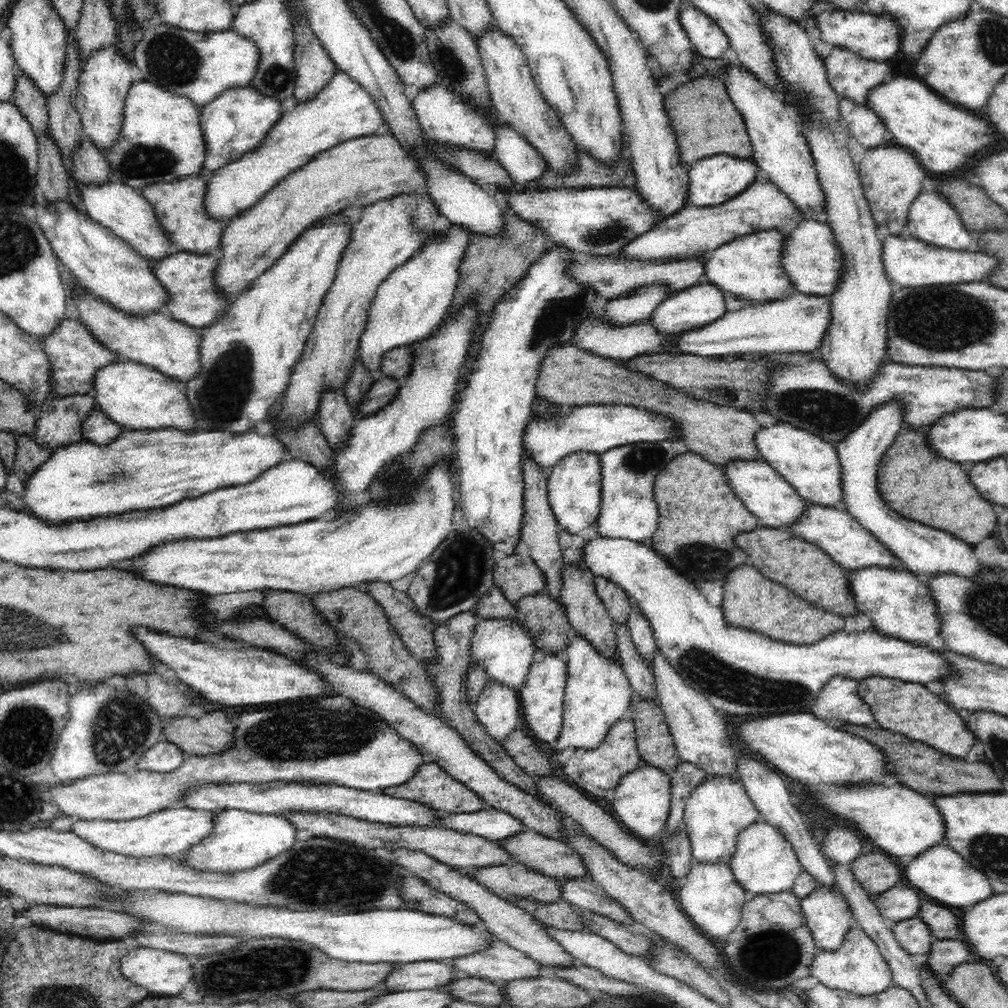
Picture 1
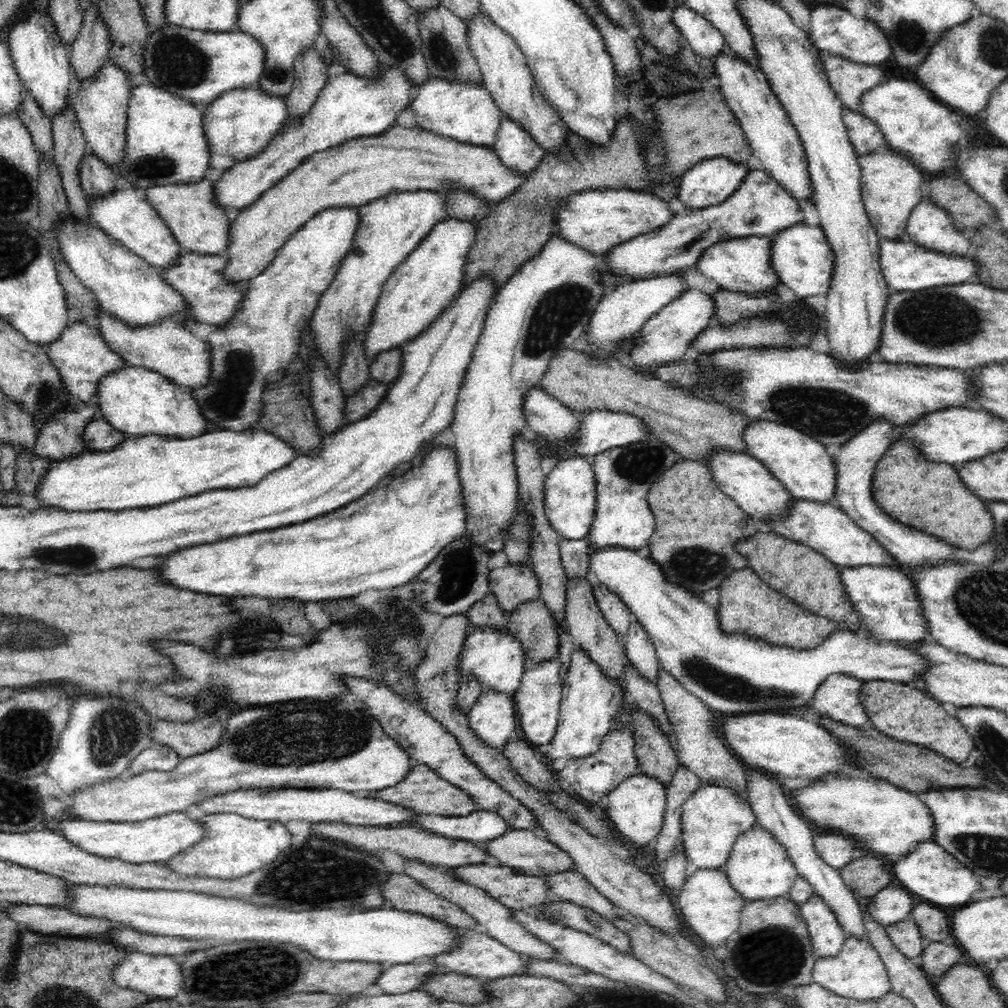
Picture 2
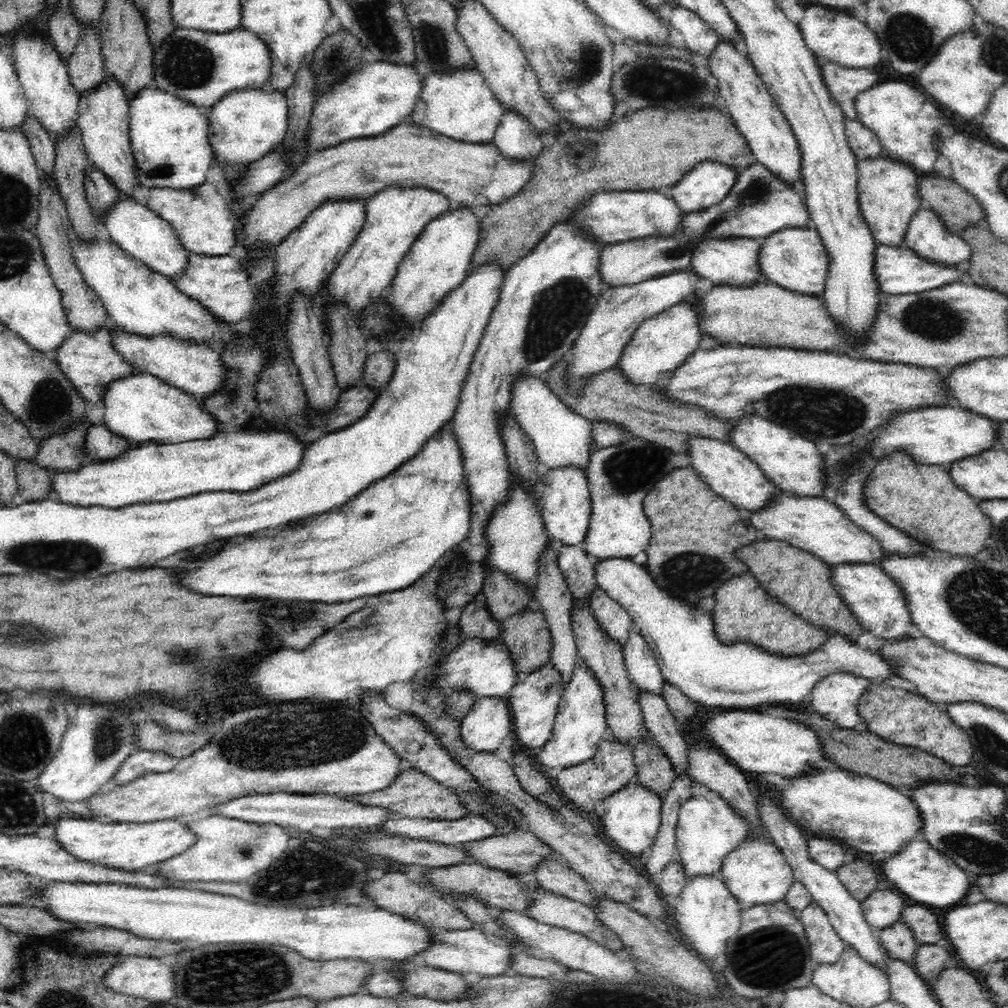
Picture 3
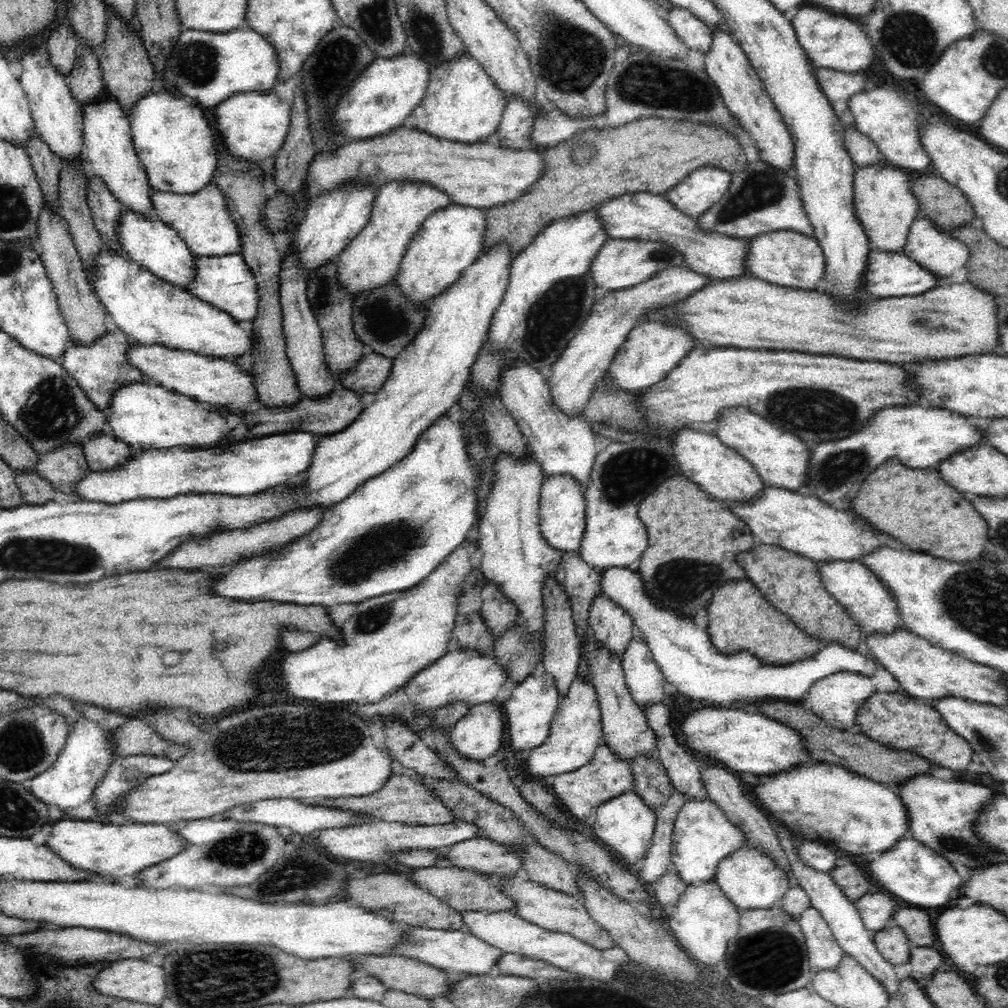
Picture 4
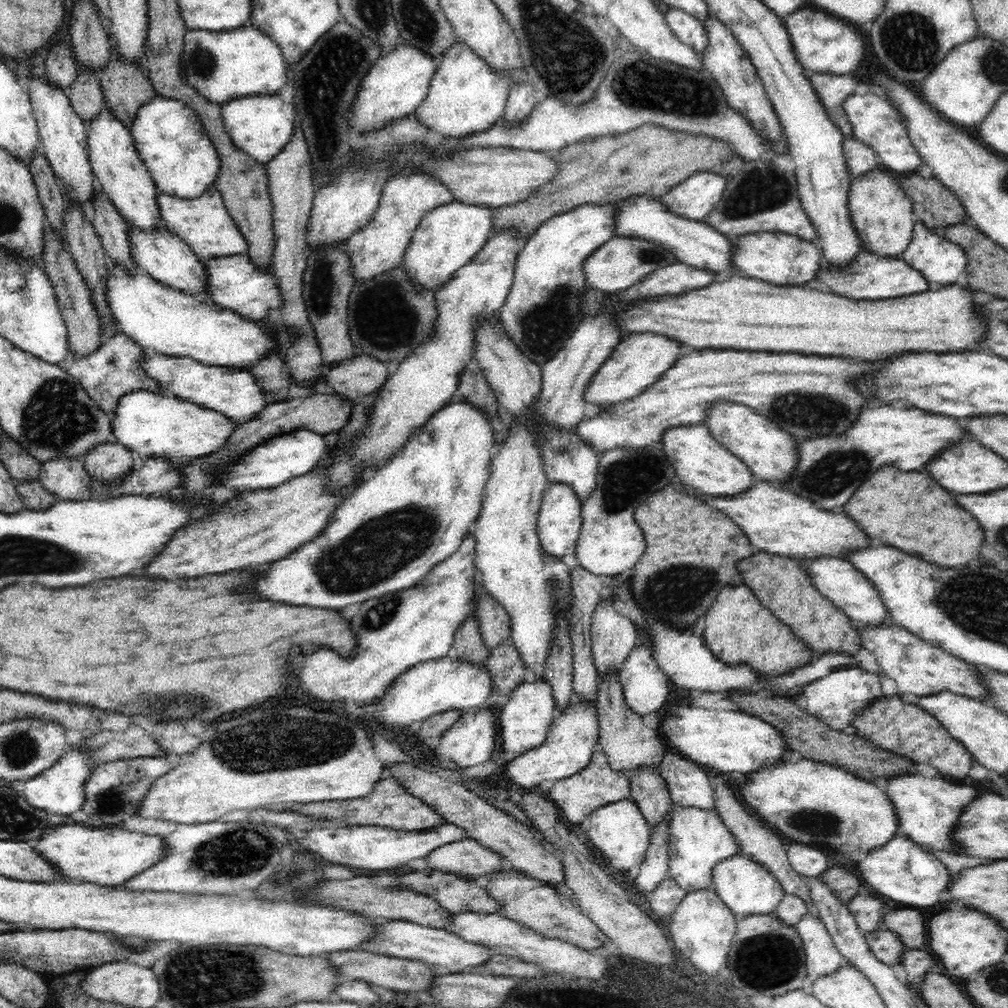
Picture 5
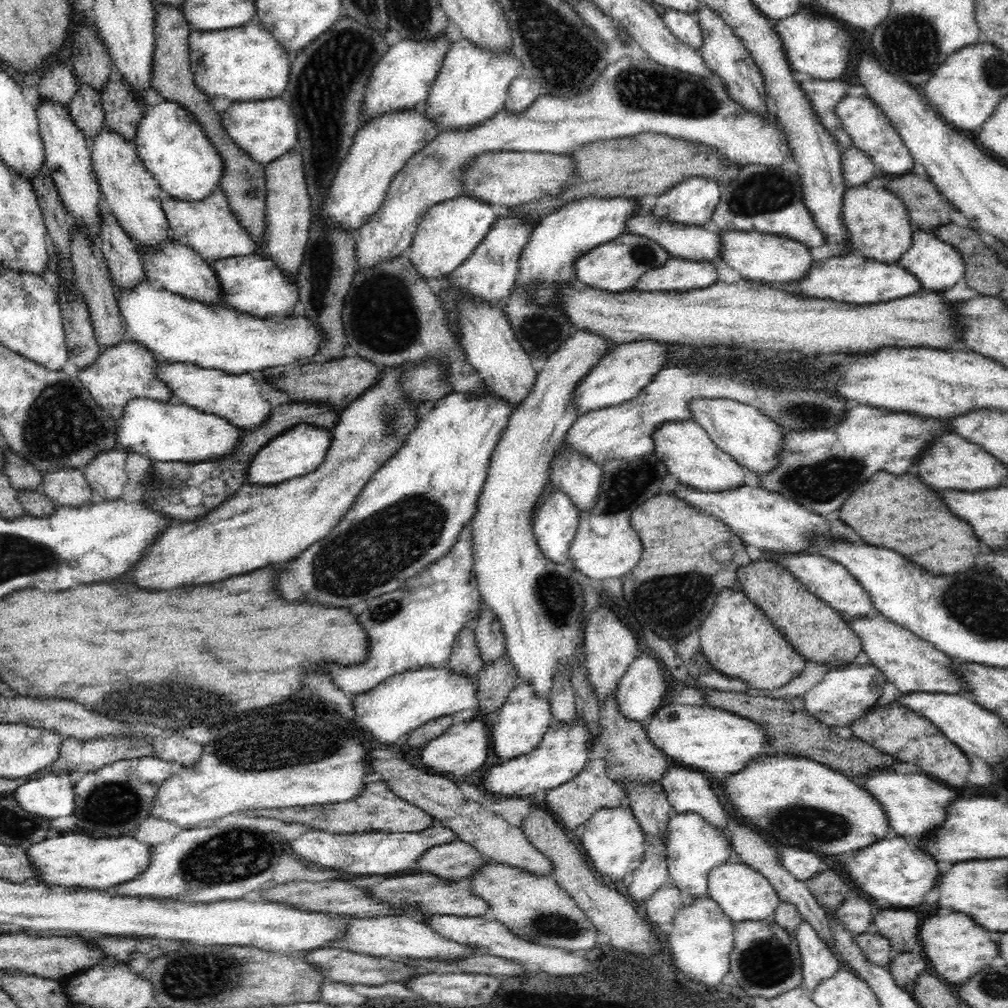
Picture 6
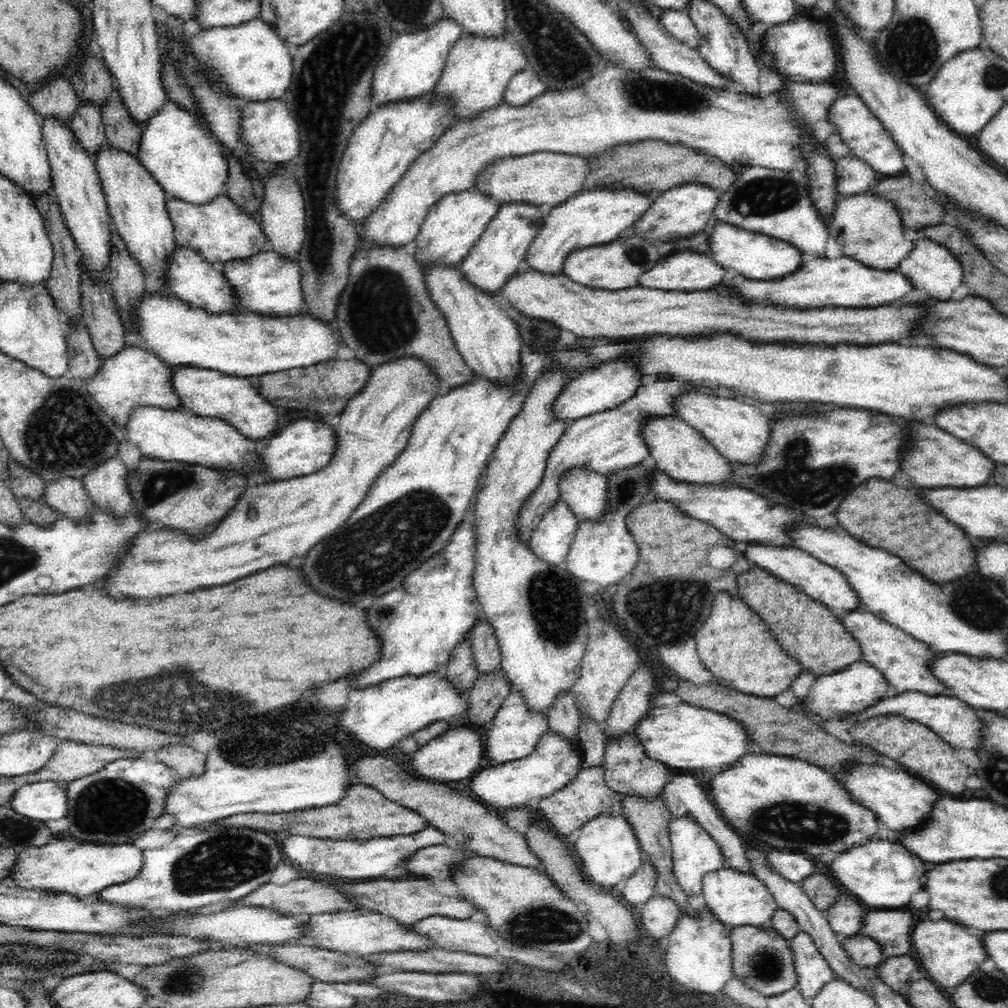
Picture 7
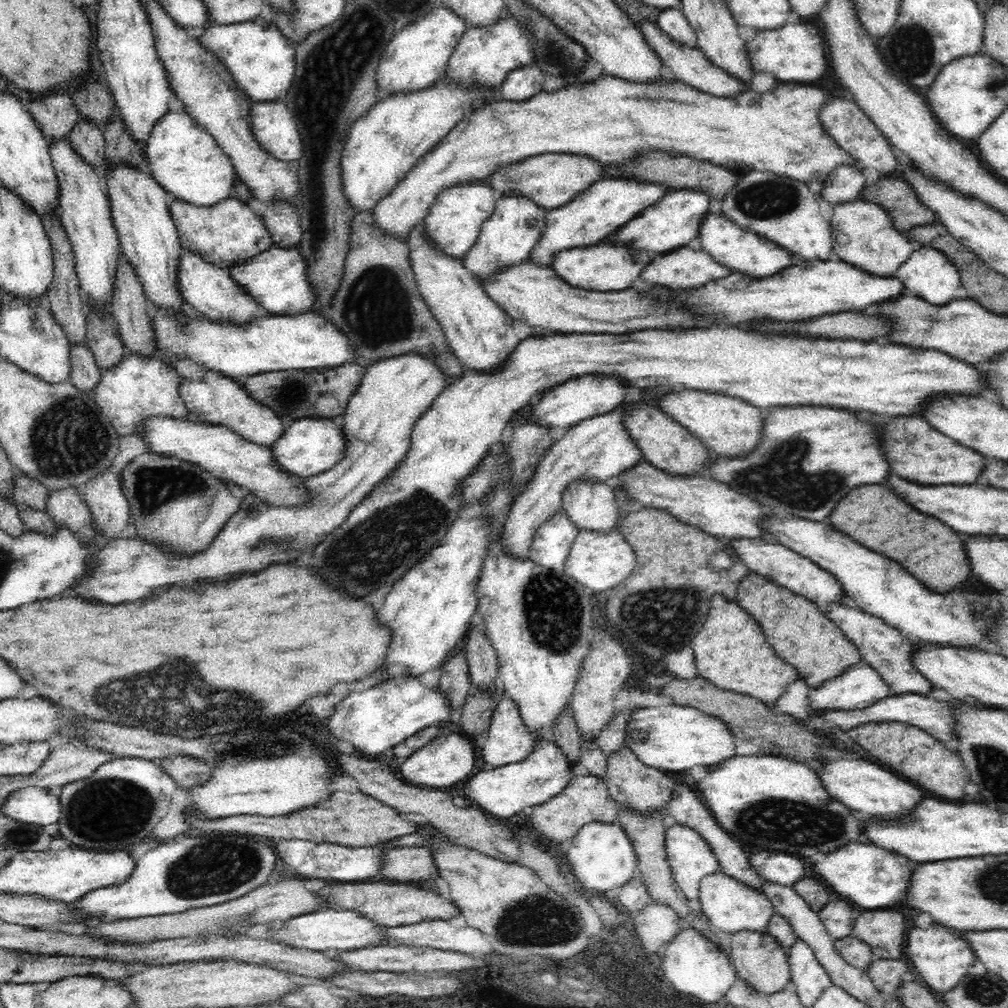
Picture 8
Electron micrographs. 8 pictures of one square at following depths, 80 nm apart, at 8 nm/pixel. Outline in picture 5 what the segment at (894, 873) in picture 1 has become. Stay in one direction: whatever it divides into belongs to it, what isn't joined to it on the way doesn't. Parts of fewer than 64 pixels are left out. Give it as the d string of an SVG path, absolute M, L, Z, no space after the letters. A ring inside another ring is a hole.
M832 866L817 877L835 891L840 902L848 903L851 898L866 892L866 885L856 876L856 870L852 871L848 867Z

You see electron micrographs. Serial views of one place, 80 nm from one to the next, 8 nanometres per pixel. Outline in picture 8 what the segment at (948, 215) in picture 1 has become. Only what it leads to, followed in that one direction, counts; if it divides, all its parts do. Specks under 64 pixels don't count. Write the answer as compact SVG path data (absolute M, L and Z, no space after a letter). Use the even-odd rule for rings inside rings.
M926 244L918 250L912 251L912 254L909 254L904 264L896 270L894 275L903 281L903 288L910 290L914 296L936 305L954 299L954 291L961 285L959 270L951 262L951 259L938 248Z

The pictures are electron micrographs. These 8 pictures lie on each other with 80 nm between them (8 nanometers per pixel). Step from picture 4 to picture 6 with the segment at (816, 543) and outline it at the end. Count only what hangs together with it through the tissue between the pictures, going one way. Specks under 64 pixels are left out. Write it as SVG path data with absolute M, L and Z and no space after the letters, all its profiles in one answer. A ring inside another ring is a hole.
M678 484L674 495L684 498L692 506L698 507L704 513L715 515L722 519L734 530L736 535L743 539L746 546L754 546L758 552L758 558L767 553L804 553L814 551L816 540L827 540L827 542L849 542L849 544L860 544L863 539L843 519L833 521L826 520L822 514L808 510L802 503L794 498L787 498L778 491L766 490L764 486L750 487L742 485L738 489L727 490L722 493L705 493L685 484Z

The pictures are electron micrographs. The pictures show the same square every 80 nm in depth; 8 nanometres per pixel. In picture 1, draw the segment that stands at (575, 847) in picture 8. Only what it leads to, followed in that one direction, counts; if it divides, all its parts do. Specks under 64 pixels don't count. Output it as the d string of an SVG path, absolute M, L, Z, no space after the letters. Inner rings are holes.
M642 763L636 770L624 775L608 796L612 803L612 812L628 832L640 840L655 841L666 824L671 809L671 777L651 764Z

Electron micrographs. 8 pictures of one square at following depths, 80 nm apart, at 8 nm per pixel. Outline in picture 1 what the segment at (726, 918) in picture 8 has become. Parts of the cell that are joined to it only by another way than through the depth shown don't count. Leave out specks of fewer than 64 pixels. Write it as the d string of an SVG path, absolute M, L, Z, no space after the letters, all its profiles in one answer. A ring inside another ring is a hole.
M760 819L740 831L736 852L728 860L736 882L746 891L758 894L776 894L790 891L802 865L792 843L783 835L783 830Z

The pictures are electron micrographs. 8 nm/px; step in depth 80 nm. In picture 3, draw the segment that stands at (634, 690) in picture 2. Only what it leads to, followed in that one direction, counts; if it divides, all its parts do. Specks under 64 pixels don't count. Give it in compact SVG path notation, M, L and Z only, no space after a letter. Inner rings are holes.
M635 690L651 738L660 745L677 775L688 774L688 744L676 728L668 704L660 694Z

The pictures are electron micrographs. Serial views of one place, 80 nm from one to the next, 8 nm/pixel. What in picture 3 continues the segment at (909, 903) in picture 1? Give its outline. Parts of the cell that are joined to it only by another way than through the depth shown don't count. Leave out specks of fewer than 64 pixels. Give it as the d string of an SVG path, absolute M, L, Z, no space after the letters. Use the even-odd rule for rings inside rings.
M888 886L875 890L861 901L866 922L877 931L900 921L905 906L908 906L906 897L900 896L898 890Z

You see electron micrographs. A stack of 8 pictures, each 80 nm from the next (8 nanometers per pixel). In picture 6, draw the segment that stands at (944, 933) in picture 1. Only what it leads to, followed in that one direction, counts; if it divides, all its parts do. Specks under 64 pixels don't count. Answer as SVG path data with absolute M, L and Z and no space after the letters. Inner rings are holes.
M912 908L880 909L873 916L872 931L889 940L890 948L898 953L904 951L922 952L919 943L920 918Z

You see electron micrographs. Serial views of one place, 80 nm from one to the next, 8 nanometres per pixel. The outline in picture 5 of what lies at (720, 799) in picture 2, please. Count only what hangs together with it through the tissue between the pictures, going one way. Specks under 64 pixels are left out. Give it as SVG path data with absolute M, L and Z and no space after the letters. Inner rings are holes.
M682 806L674 809L669 820L669 878L674 879L682 890L704 890L713 886L713 868L722 860L739 854L739 844L735 835L728 830L716 810L704 810L703 807Z

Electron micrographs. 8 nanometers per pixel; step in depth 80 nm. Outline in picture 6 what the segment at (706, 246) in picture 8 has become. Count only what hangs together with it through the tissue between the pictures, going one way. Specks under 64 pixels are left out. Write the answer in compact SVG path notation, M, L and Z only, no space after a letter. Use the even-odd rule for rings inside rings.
M752 231L751 233L722 233L719 238L722 239L722 257L723 261L740 272L741 276L750 280L773 285L787 285L792 282L800 282L810 272L814 257L810 254L810 247L804 242L796 242L796 239L784 238L779 235L761 234Z

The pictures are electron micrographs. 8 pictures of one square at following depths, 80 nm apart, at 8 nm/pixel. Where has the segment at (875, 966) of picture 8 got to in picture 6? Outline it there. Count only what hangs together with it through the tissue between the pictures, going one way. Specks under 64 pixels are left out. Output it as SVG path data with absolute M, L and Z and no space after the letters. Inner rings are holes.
M904 951L897 953L887 967L888 970L891 970L898 985L902 986L904 990L912 992L920 974L928 968L928 963L926 955L922 952Z

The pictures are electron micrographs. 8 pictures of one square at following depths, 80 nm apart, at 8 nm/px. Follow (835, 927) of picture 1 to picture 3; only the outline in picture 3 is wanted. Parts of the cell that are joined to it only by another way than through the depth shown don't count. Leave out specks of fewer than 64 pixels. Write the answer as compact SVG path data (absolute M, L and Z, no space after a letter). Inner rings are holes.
M812 901L798 912L801 924L810 943L811 957L816 964L834 963L840 958L845 946L843 939L836 934L827 914Z

